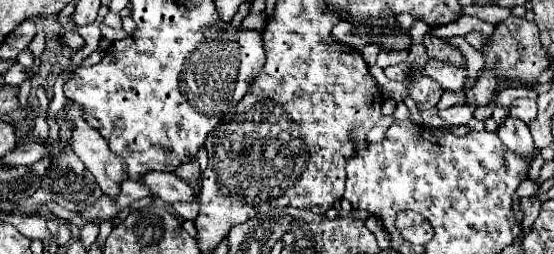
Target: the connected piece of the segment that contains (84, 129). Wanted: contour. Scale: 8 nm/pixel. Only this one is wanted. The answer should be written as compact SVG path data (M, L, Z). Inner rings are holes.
M65 101L63 117L65 117L65 119L69 121L69 125L71 125L71 141L69 141L69 145L71 145L71 149L75 151L75 155L77 155L77 157L85 163L85 167L93 173L93 177L95 177L95 181L99 183L99 187L103 189L103 193L107 193L107 195L111 195L111 197L117 197L121 181L127 179L125 161L123 161L119 155L115 155L115 153L109 149L107 141L101 137L101 133L87 123L85 113L83 113L83 107L81 107L79 103L75 103L75 101Z

